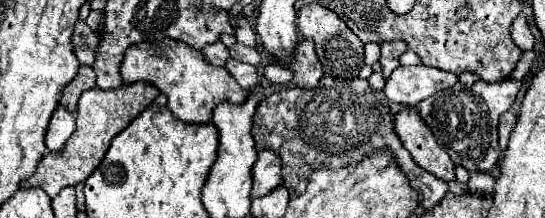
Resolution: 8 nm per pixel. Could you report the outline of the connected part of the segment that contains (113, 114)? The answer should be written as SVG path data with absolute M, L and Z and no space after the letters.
M134 82L128 86L120 86L116 90L100 90L90 88L86 90L76 108L76 130L64 144L60 152L48 152L36 166L34 174L22 182L22 188L42 188L50 198L54 198L62 188L76 186L84 182L94 168L102 162L106 150L114 136L118 136L142 110L146 110L154 98L158 96L158 88L148 82Z

